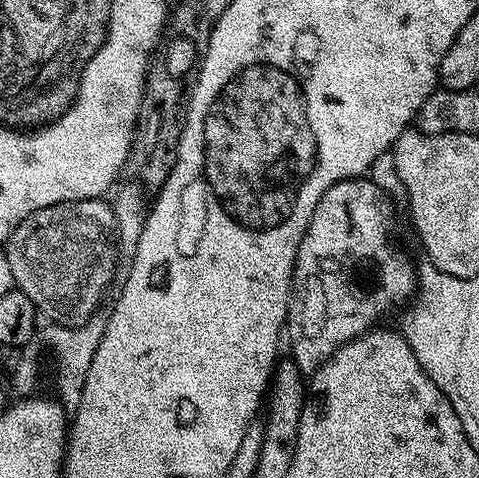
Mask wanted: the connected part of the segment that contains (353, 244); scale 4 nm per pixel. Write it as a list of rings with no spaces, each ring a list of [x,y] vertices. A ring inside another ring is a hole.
[[[369,179],[340,181],[332,185],[319,199],[315,215],[311,217],[303,239],[296,245],[293,292],[289,298],[287,318],[287,345],[289,341],[293,348],[291,359],[306,375],[313,374],[339,347],[369,332],[380,322],[377,320],[384,313],[391,312],[396,305],[404,306],[417,291],[414,258],[397,249],[393,242],[394,202],[390,194],[384,193],[375,182],[365,180]]]

